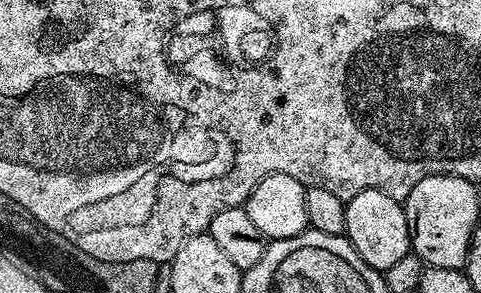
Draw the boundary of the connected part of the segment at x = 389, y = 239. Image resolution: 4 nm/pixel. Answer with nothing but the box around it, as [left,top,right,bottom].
[345,188,410,274]

